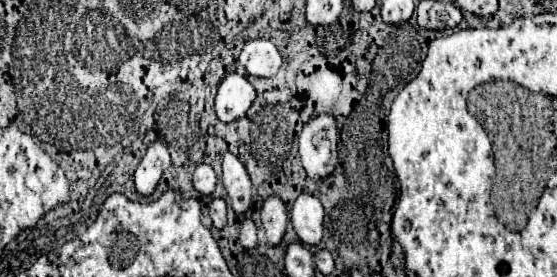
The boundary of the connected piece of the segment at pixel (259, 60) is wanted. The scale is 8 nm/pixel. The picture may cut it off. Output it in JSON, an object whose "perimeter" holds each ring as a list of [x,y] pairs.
{"perimeter":[[[265,38],[245,42],[239,60],[245,66],[247,74],[261,76],[261,78],[271,78],[271,74],[277,74],[283,62],[277,46]]]}

